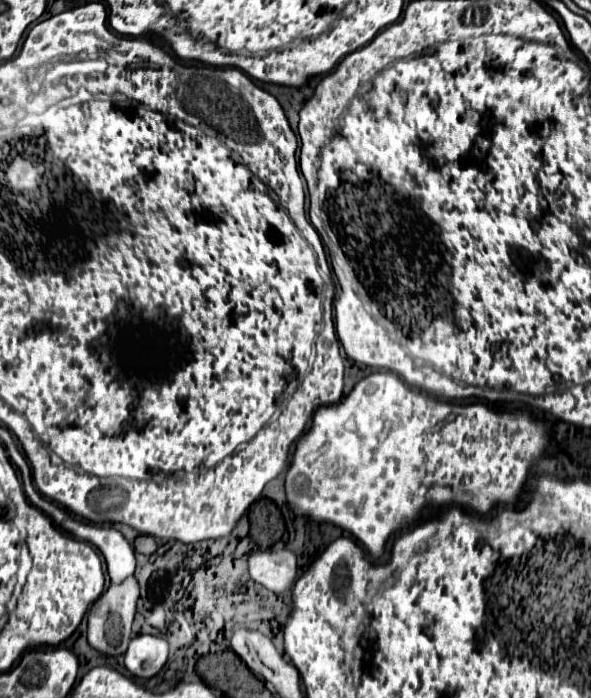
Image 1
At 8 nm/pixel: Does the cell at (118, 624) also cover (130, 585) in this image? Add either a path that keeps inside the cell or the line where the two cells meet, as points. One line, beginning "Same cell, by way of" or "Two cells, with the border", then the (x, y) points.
Same cell, by way of (114, 601)

